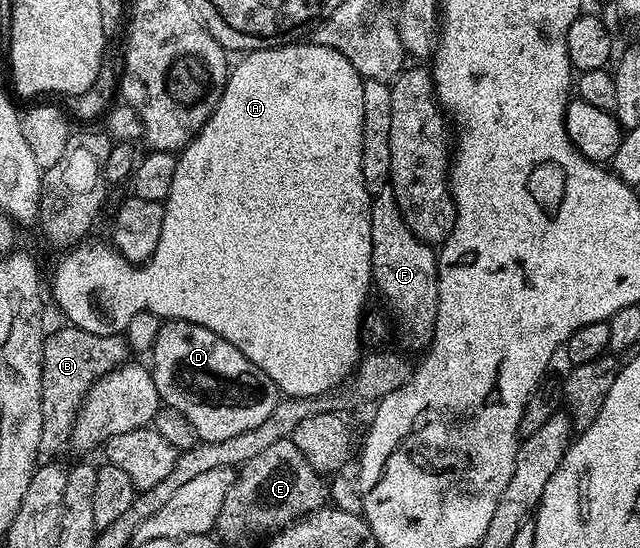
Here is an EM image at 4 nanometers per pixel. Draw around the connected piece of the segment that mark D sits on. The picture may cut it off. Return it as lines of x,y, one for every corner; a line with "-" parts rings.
163,321
149,350
151,378
162,404
185,415
200,442
230,439
258,427
281,400
278,387
233,343
184,321

